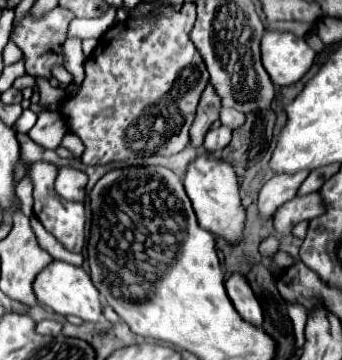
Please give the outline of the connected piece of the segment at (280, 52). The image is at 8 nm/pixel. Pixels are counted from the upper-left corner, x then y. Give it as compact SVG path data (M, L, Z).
M265 31L261 39L263 67L275 85L297 83L313 65L315 51L289 31Z

